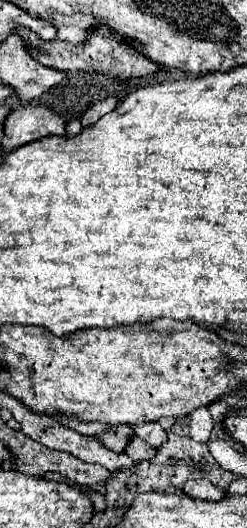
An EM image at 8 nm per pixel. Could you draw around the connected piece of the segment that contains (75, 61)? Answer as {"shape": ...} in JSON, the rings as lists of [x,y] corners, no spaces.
{"shape":[[[100,27],[100,29],[92,29],[90,35],[88,35],[88,41],[82,45],[82,47],[74,47],[70,43],[64,43],[64,41],[40,41],[36,35],[32,35],[28,29],[22,29],[20,31],[20,37],[26,39],[32,47],[38,47],[38,61],[42,65],[48,65],[52,69],[58,69],[58,71],[96,71],[96,73],[104,73],[104,75],[110,75],[114,77],[116,81],[120,83],[126,83],[130,79],[136,79],[136,77],[146,77],[150,73],[156,73],[160,71],[162,67],[154,61],[150,61],[146,55],[142,55],[136,47],[130,47],[128,43],[124,41],[118,41],[116,37],[112,37],[112,33],[106,29],[106,27]]]}

